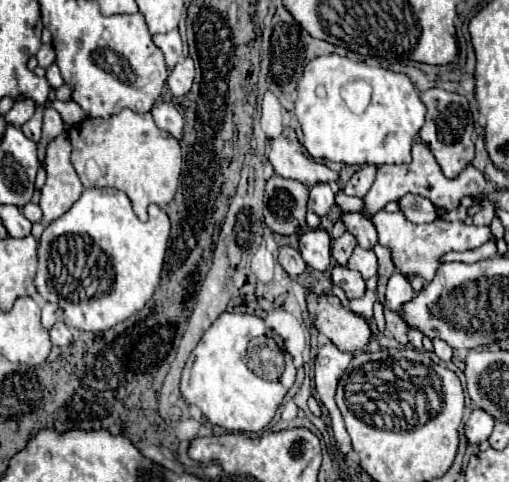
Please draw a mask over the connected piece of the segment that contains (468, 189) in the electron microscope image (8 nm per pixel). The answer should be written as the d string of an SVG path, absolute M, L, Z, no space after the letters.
M423 142L413 144L411 154L413 154L413 160L411 160L409 166L379 166L379 170L377 170L377 180L375 180L375 184L371 186L371 190L367 192L367 196L363 198L363 202L365 202L365 208L363 208L363 212L361 212L363 216L371 218L371 216L377 214L379 210L383 210L387 202L391 202L391 200L397 202L401 196L405 196L405 194L409 194L409 192L411 192L411 194L421 194L421 196L429 198L435 206L453 210L453 208L459 206L459 200L461 200L463 196L479 194L479 192L483 192L483 188L485 188L485 184L487 184L485 176L483 176L475 166L465 168L455 180L445 178L443 172L441 172L441 168L439 168L439 164L435 162L431 150L429 150Z

